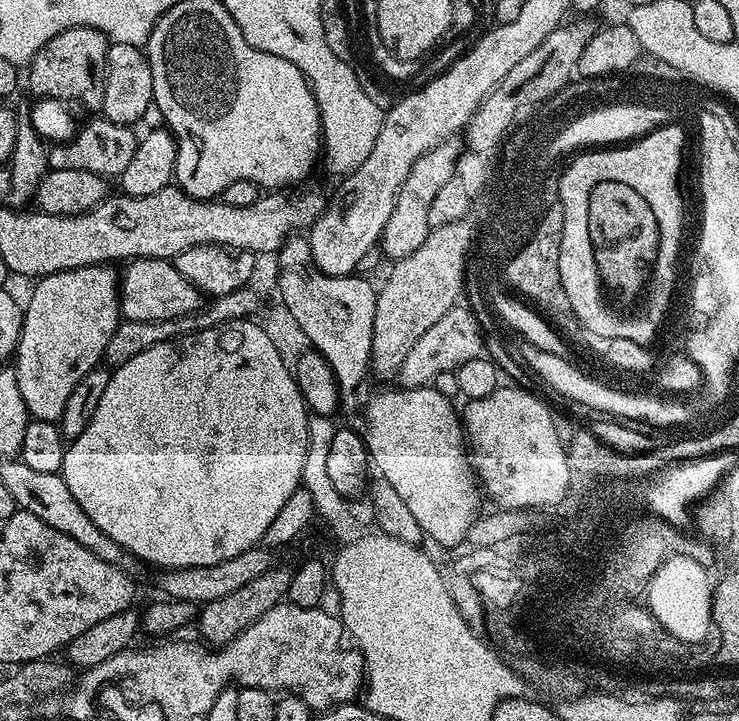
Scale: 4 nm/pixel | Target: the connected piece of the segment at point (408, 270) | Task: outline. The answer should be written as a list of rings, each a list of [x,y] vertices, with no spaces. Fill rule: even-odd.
[[[467,219],[456,220],[441,228],[432,228],[429,231],[426,242],[414,250],[404,260],[397,260],[391,265],[392,273],[384,285],[379,285],[376,293],[376,309],[373,320],[373,344],[371,354],[371,375],[381,376],[381,381],[392,382],[397,379],[399,368],[406,359],[406,354],[414,347],[414,342],[426,333],[434,322],[448,310],[458,304],[462,296],[462,289],[465,287],[465,265],[469,258],[470,245],[474,240],[473,225],[468,225]]]

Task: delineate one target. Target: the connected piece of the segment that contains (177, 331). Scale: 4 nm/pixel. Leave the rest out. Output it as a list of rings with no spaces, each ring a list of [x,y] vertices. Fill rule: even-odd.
[[[245,286],[234,290],[230,294],[222,294],[221,296],[209,299],[201,307],[200,311],[180,316],[177,320],[138,322],[137,320],[121,319],[108,343],[107,363],[112,366],[119,366],[126,363],[130,358],[134,358],[134,354],[142,354],[142,350],[150,350],[150,346],[158,346],[167,340],[193,336],[196,332],[201,332],[207,328],[216,328],[220,324],[228,324],[232,320],[247,320],[255,317],[257,315],[255,312],[259,308],[259,294],[252,289],[252,286]]]

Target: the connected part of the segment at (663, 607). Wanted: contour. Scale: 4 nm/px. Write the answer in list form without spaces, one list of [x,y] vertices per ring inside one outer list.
[[[674,558],[668,562],[654,580],[652,586],[652,606],[660,620],[680,636],[680,640],[693,648],[703,647],[707,638],[714,638],[714,628],[710,624],[712,614],[715,579],[704,572],[696,562],[688,558]]]

